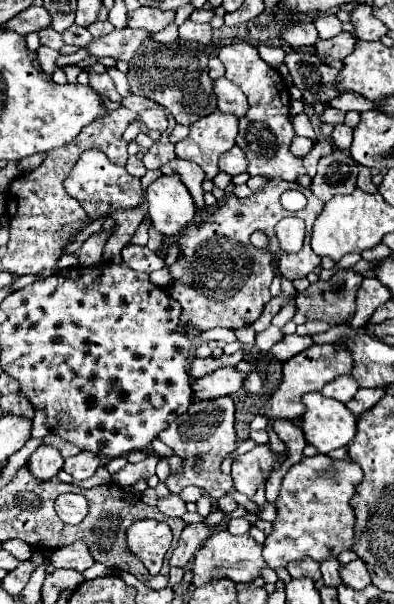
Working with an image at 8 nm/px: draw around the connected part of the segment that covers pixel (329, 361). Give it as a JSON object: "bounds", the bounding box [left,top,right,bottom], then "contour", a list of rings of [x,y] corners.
{"bounds":[261,343,353,419],"contour":[[[315,343],[309,349],[301,351],[299,355],[291,357],[289,361],[285,361],[281,387],[271,395],[271,399],[265,403],[265,409],[261,409],[261,413],[265,417],[297,419],[305,413],[305,405],[301,401],[301,397],[305,393],[321,391],[323,385],[329,383],[333,377],[343,375],[343,373],[351,373],[351,369],[353,369],[353,357],[351,357],[351,351],[345,345],[339,345],[339,349],[335,349],[331,343],[321,343],[321,345]]]}

